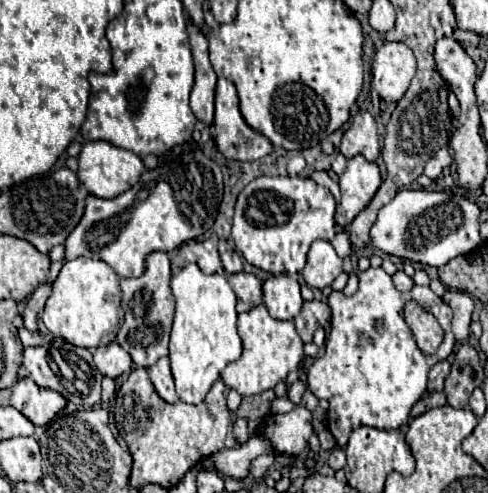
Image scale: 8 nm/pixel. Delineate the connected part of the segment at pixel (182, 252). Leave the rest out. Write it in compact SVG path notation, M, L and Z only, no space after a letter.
M213 233L209 239L203 241L189 241L181 245L177 255L173 257L173 265L197 263L203 273L223 273L223 265L217 251L217 235Z

